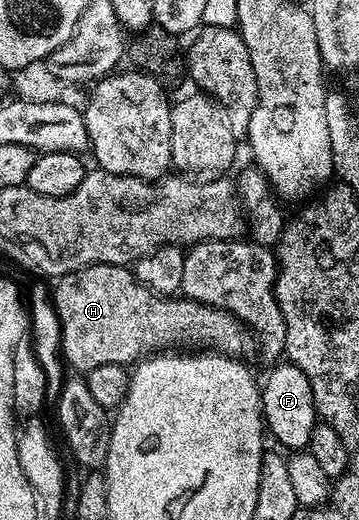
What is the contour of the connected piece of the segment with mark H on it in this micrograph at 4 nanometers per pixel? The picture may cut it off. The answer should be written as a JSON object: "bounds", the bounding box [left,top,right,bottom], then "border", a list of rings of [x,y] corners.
{"bounds":[52,265,260,371],"border":[[[85,265],[82,269],[77,269],[71,273],[65,273],[64,276],[57,278],[53,282],[52,287],[52,302],[55,312],[58,316],[58,327],[60,330],[60,346],[61,356],[66,357],[66,361],[71,365],[71,370],[74,371],[89,371],[96,367],[104,367],[104,363],[116,363],[117,365],[125,365],[127,367],[133,366],[135,363],[151,356],[161,354],[169,345],[187,345],[187,350],[190,351],[215,351],[217,354],[225,355],[227,357],[237,357],[239,359],[257,358],[260,353],[260,346],[258,338],[255,337],[254,332],[251,331],[249,325],[243,321],[233,317],[228,311],[223,309],[216,309],[213,305],[202,305],[199,301],[192,301],[189,299],[163,299],[159,294],[154,293],[146,285],[138,282],[133,272],[125,265]]]}

